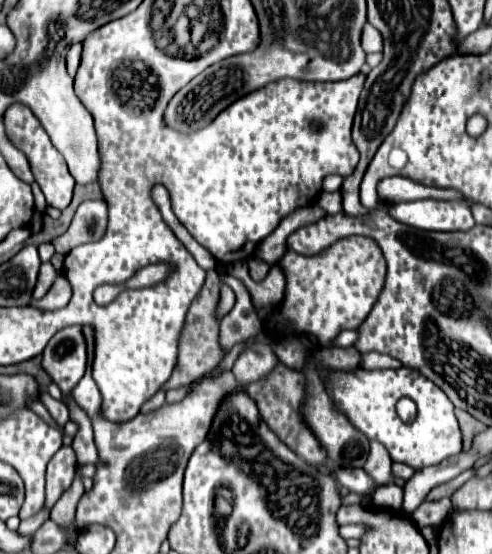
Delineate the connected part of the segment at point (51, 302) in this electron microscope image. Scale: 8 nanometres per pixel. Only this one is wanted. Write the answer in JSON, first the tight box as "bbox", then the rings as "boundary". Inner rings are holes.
{"bbox":[29,275,71,311],"boundary":[[[59,275],[55,285],[49,289],[49,293],[43,299],[39,299],[35,303],[29,303],[29,305],[37,307],[37,309],[43,309],[43,311],[55,311],[55,309],[65,307],[69,303],[69,299],[71,299],[71,287],[69,287],[67,279],[63,275]]]}

